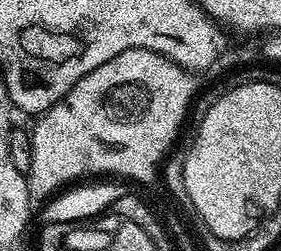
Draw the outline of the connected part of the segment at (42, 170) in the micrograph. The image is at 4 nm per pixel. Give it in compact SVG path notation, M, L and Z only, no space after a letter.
M128 49L115 59L107 59L103 67L95 67L59 103L40 114L29 133L31 167L27 174L30 198L48 199L70 183L89 179L92 173L105 171L134 173L142 183L156 182L159 175L153 171L153 161L161 157L163 143L169 136L182 132L181 124L189 113L189 104L197 93L197 81L192 72L176 65L171 59L146 49Z

